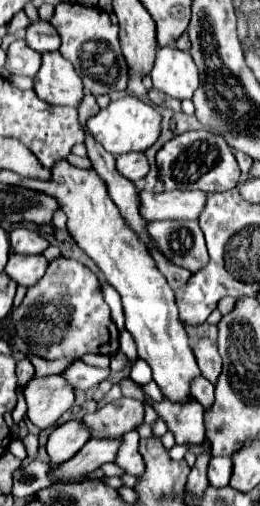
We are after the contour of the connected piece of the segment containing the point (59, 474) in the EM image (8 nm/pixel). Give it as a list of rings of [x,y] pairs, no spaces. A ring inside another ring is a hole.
[[[91,439],[75,457],[53,467],[49,477],[53,481],[69,481],[69,479],[83,477],[99,469],[103,463],[113,461],[117,447],[119,447],[119,439]]]

